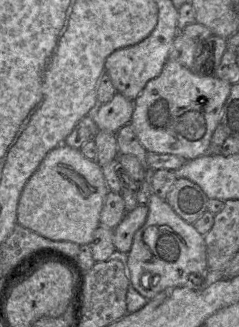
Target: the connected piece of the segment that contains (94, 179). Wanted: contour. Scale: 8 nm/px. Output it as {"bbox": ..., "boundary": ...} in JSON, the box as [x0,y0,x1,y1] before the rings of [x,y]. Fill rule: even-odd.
{"bbox":[17,143,108,245],"boundary":[[[63,143],[45,156],[26,182],[17,207],[17,222],[50,240],[71,241],[78,245],[90,244],[100,225],[100,212],[107,193],[108,186],[102,167],[96,161],[86,158],[79,149]]]}

